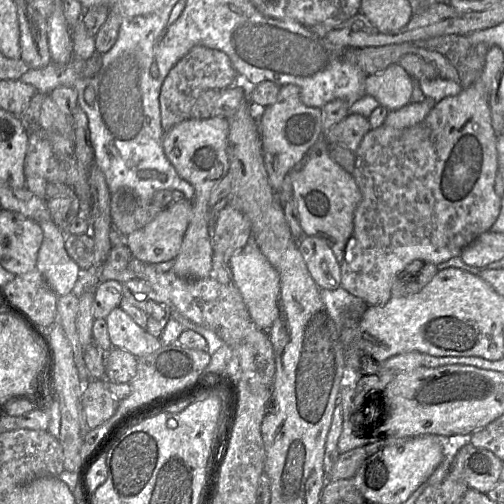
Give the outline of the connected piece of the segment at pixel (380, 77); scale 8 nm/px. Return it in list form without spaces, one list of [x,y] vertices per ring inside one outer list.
[[[391,64],[367,76],[365,91],[389,111],[398,110],[412,101],[413,80],[402,66]]]

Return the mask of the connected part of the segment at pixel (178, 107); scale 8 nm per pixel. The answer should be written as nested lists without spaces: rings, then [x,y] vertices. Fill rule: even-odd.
[[[194,46],[169,71],[159,96],[161,126],[164,132],[190,118],[193,105],[206,90],[222,90],[238,82],[239,75],[229,57],[222,51],[206,46]]]

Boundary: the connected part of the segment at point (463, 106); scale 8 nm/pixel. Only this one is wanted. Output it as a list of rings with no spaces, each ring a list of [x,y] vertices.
[[[482,76],[473,85],[455,96],[449,96],[438,102],[430,114],[419,124],[408,128],[394,128],[383,125],[371,129],[362,139],[357,151],[356,162],[352,173],[362,192],[362,200],[354,215],[354,231],[340,263],[341,286],[354,296],[360,297],[368,305],[385,304],[392,297],[392,285],[397,275],[408,266],[408,259],[438,265],[459,256],[463,249],[479,235],[487,232],[496,222],[501,211],[501,200],[495,192],[495,180],[498,173],[497,135],[492,127],[491,109],[489,104],[489,88]]]

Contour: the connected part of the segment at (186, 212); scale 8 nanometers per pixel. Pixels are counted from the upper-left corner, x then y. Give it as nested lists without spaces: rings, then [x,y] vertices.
[[[182,199],[164,208],[141,229],[125,236],[125,245],[131,250],[133,258],[151,265],[175,259],[191,213],[191,201]]]

